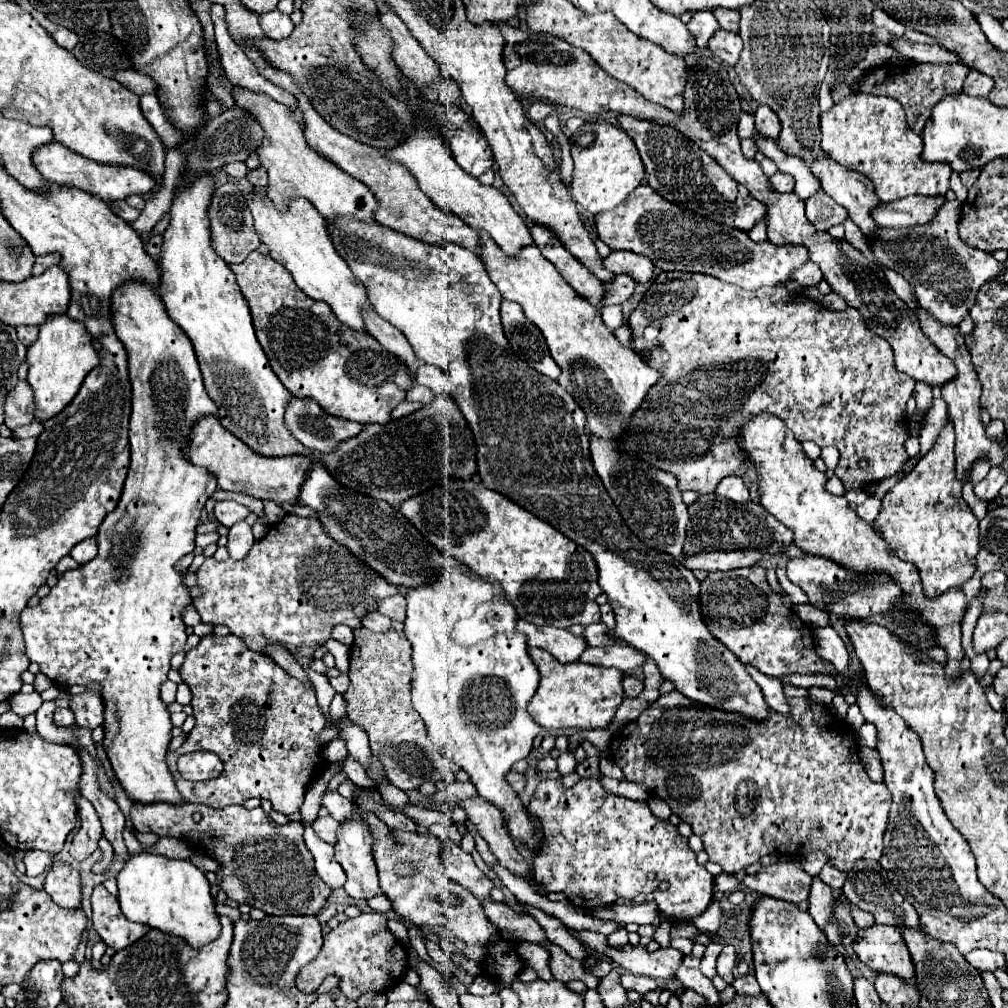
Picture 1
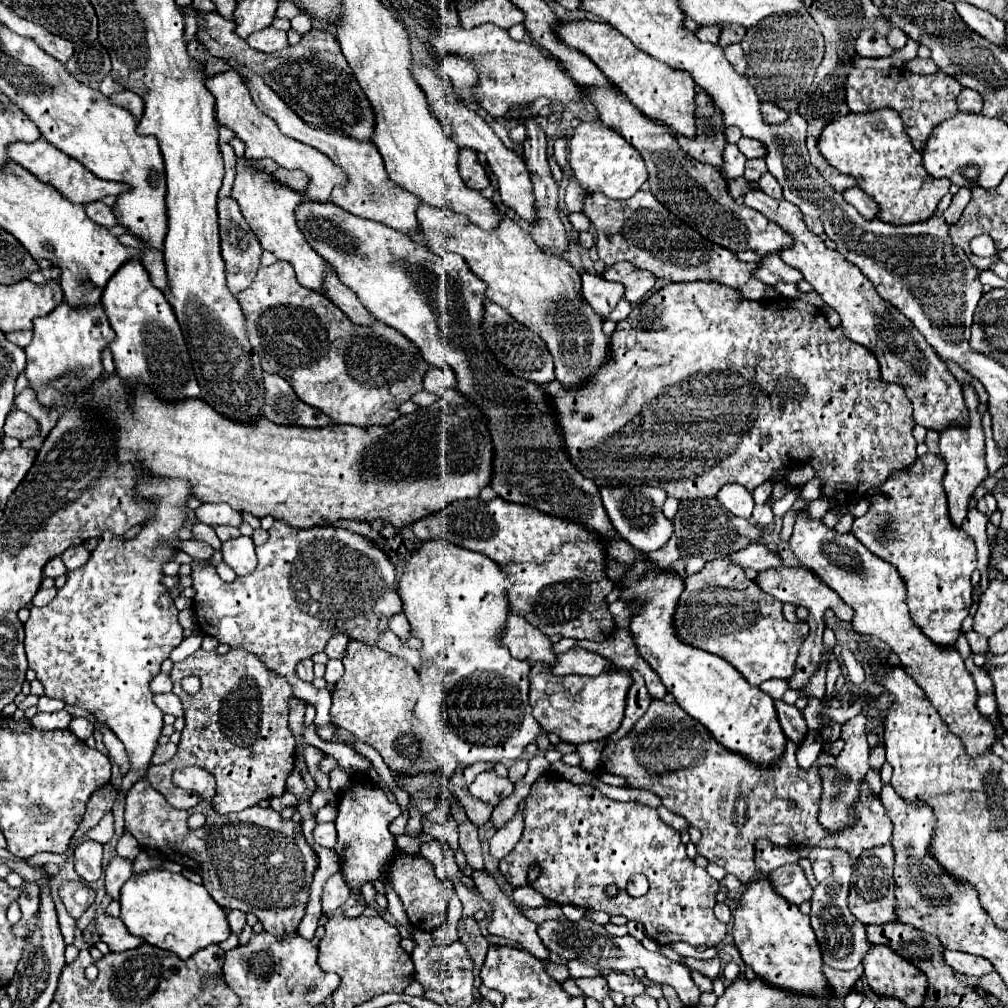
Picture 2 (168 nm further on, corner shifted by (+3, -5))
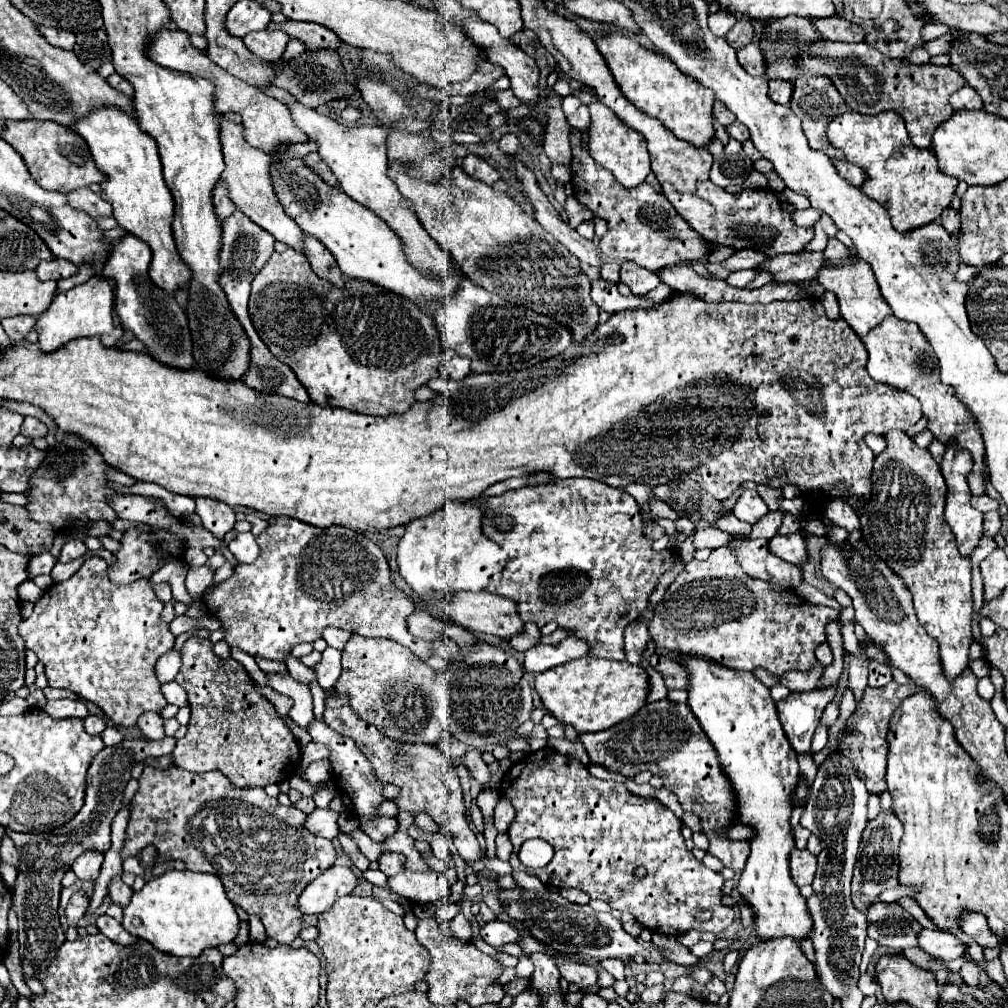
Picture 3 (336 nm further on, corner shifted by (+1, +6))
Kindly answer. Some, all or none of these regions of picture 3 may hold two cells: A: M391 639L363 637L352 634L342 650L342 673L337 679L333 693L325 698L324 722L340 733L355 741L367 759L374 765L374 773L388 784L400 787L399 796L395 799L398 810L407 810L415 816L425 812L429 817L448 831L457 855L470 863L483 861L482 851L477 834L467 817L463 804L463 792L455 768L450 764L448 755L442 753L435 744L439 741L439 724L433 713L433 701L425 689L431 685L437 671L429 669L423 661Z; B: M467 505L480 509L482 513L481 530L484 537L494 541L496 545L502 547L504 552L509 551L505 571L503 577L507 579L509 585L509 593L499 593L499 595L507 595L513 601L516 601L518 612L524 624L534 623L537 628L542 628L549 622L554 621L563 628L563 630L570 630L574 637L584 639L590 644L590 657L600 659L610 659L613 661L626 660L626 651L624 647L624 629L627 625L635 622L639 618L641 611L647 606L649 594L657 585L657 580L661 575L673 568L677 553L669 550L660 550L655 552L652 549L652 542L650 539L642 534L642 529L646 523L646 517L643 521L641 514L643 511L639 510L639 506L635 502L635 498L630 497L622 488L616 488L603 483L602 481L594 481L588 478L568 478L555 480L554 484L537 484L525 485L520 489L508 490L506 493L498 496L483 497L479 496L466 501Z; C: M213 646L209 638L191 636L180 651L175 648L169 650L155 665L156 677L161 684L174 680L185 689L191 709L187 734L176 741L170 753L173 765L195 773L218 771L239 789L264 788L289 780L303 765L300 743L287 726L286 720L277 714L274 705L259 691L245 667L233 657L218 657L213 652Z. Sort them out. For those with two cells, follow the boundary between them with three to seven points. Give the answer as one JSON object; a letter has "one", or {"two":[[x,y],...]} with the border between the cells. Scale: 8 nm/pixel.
{"A":{"two":[[333,692],[342,694],[360,719],[372,723],[389,739],[400,743],[421,744]]},"B":"one","C":{"two":[[180,651],[180,667],[174,676],[174,680]]}}

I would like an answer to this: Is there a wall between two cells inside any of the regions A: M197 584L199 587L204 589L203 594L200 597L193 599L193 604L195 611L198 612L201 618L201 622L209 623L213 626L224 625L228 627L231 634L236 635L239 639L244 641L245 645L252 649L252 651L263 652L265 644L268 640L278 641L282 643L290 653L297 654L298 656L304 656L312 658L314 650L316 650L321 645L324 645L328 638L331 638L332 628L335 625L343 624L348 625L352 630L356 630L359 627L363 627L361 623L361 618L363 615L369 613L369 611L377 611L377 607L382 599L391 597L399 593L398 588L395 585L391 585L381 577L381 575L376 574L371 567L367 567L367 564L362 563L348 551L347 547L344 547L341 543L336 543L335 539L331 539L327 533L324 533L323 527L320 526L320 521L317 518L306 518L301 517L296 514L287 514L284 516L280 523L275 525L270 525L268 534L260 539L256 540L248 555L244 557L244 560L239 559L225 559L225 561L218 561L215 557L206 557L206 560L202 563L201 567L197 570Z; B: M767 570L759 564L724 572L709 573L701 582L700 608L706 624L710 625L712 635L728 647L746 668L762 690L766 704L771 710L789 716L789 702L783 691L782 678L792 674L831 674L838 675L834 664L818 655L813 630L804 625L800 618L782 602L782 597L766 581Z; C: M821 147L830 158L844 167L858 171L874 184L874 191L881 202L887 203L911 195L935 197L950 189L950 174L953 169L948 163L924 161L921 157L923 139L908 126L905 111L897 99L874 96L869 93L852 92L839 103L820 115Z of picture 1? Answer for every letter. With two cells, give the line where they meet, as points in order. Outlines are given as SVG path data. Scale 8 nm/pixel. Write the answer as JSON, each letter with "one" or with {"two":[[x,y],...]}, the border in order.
{"A":"one","B":{"two":[[744,664],[749,663],[763,674],[781,680]]},"C":"one"}

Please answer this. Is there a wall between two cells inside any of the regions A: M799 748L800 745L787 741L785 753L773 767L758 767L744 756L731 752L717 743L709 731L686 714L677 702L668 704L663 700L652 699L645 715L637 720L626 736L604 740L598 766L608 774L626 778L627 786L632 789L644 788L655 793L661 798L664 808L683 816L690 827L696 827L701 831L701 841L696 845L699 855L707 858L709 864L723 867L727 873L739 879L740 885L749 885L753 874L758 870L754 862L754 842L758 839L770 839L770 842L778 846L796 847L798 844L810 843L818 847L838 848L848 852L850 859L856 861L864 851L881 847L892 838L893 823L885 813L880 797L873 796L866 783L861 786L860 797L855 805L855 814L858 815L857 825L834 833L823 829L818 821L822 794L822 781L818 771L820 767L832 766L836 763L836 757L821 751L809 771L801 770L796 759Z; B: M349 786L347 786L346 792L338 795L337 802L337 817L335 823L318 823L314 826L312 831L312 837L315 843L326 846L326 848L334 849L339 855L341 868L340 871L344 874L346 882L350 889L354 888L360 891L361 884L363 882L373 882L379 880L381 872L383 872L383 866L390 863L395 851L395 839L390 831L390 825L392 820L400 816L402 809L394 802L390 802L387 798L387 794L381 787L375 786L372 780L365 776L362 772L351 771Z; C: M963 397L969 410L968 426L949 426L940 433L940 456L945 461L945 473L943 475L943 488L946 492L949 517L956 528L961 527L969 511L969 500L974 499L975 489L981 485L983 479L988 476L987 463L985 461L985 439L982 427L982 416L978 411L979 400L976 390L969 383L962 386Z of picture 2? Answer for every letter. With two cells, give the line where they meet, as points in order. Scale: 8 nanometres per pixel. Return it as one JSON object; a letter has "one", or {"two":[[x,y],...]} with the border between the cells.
{"A":"one","B":{"two":[[335,823],[337,837],[334,849]]},"C":"one"}

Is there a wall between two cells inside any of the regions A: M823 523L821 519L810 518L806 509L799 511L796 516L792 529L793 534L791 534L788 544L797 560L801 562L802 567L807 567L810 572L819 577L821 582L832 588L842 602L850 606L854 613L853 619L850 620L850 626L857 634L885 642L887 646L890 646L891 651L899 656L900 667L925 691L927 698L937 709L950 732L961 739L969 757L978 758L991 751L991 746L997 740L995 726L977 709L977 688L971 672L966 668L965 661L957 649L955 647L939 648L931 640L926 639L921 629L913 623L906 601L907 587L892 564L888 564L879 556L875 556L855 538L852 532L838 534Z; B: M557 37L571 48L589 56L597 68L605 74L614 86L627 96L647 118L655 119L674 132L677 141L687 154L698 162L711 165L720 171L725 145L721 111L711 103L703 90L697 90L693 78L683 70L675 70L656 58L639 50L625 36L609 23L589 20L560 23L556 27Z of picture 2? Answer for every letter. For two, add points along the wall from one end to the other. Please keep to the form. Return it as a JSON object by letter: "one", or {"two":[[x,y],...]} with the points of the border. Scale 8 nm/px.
{"A":"one","B":{"two":[[697,90],[694,95],[696,106],[695,137],[689,138],[674,133]]}}

